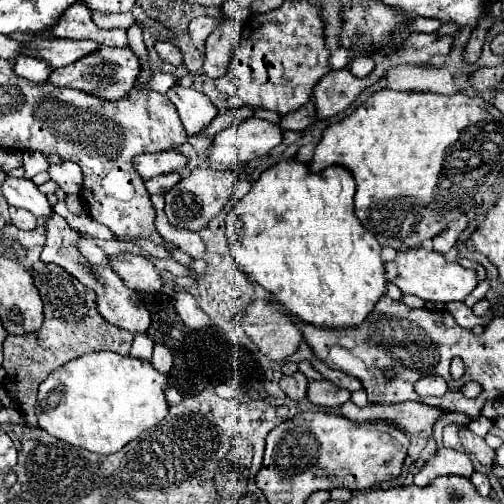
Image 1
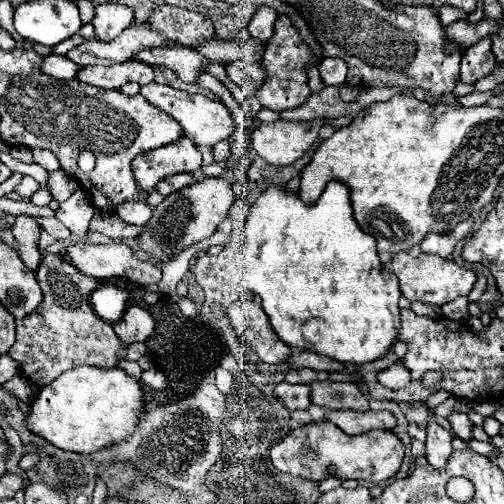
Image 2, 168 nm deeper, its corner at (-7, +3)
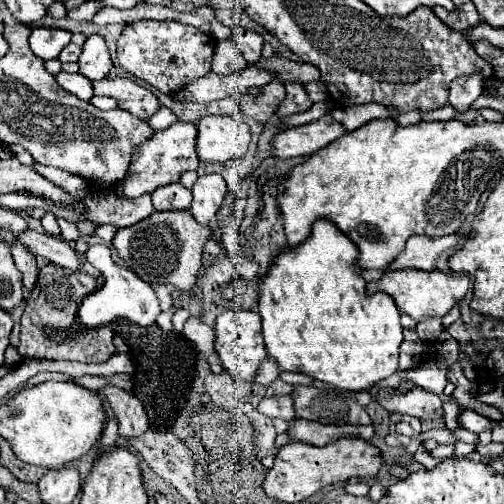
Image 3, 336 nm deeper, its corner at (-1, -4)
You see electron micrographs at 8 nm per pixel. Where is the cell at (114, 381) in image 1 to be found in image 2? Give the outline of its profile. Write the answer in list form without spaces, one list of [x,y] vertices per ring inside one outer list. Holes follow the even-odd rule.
[[[83,364],[83,366],[75,366],[67,372],[63,372],[49,386],[41,388],[41,392],[37,394],[37,398],[31,404],[31,412],[27,414],[27,428],[31,432],[43,436],[45,440],[55,444],[57,448],[93,454],[93,452],[99,452],[107,446],[113,446],[113,444],[127,440],[135,432],[143,414],[145,414],[145,390],[135,376],[127,374],[119,366],[99,368],[99,366]]]

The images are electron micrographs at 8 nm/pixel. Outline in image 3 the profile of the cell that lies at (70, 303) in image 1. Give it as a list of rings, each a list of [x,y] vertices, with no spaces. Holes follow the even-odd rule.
[[[53,263],[45,265],[39,271],[39,279],[27,297],[27,307],[21,319],[21,343],[17,347],[19,355],[29,359],[69,359],[81,363],[107,361],[115,353],[111,327],[95,327],[85,331],[77,327],[77,309],[81,301],[95,291],[95,287],[97,281],[81,271],[71,271]]]

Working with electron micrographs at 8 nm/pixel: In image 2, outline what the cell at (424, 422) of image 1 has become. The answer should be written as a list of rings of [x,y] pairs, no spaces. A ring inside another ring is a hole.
[[[331,410],[327,416],[329,422],[337,424],[347,434],[363,434],[369,430],[393,430],[395,428],[395,416],[389,410]]]

